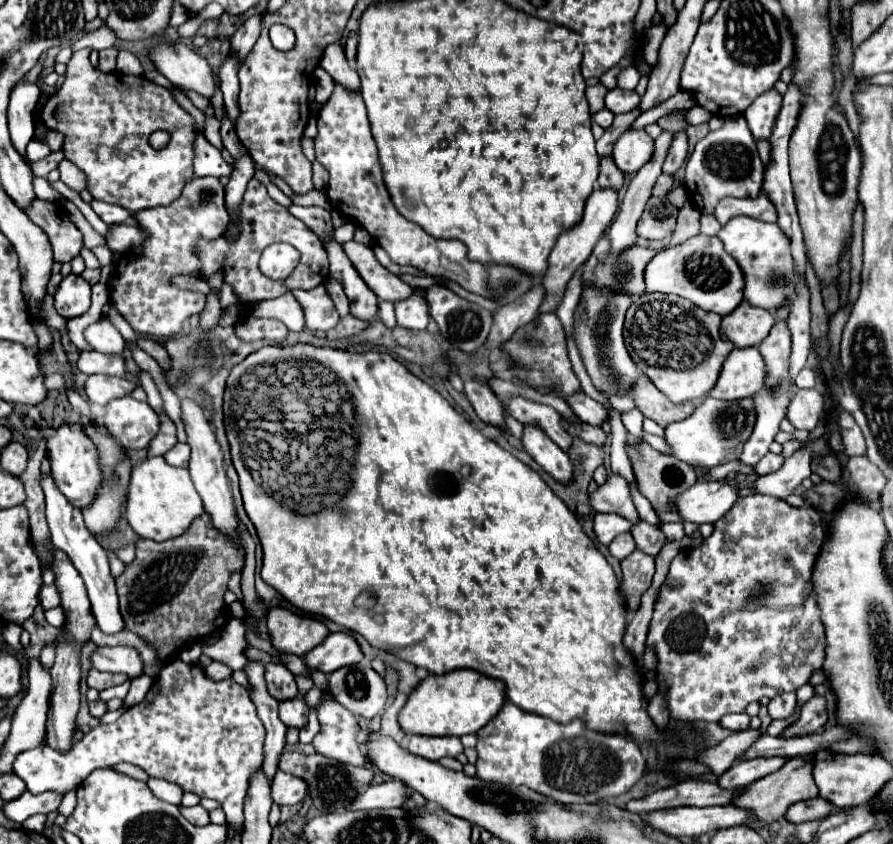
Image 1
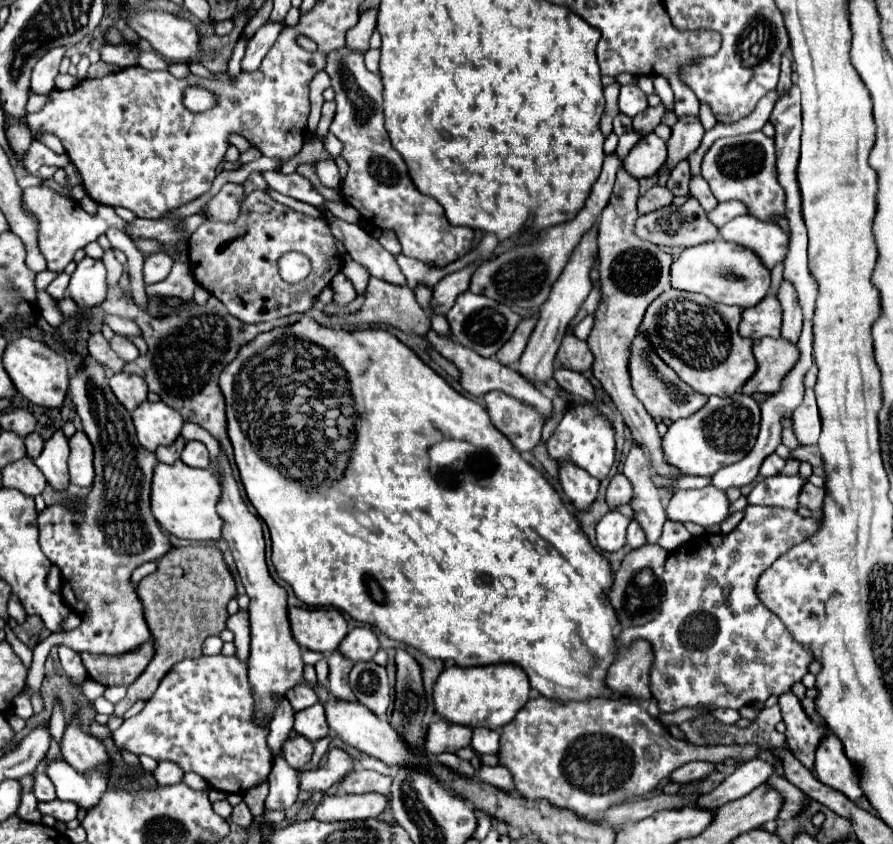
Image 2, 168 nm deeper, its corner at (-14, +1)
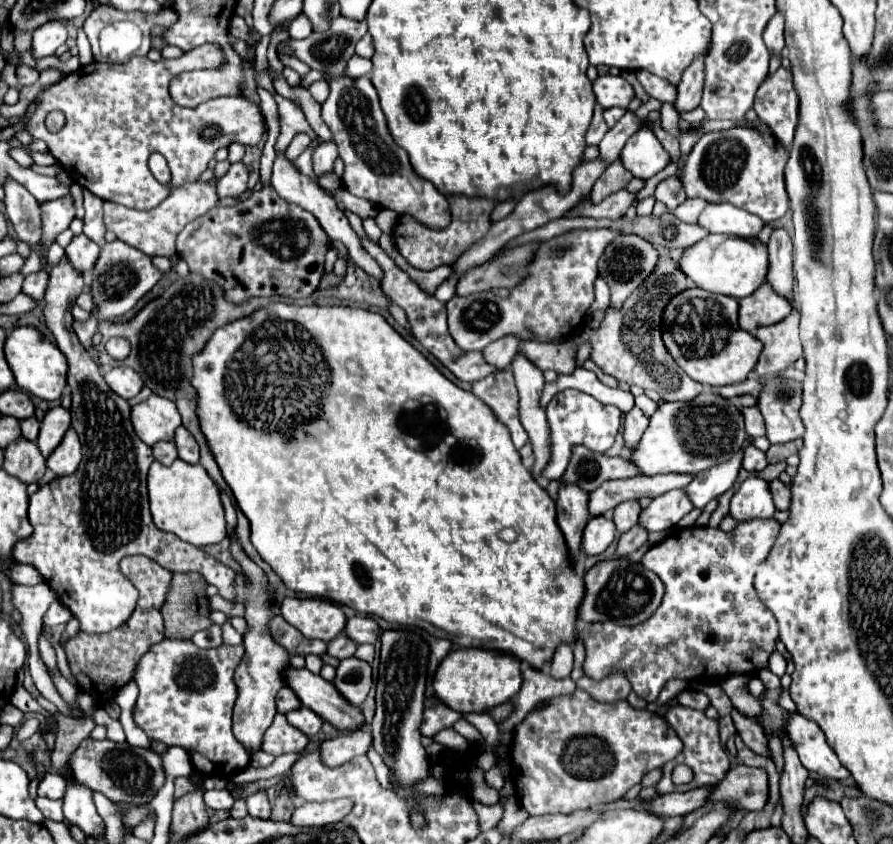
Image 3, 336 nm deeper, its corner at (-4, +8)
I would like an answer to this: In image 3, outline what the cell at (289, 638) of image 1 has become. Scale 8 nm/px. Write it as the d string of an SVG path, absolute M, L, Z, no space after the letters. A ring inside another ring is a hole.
M284 597L280 603L282 617L308 639L330 641L346 627L346 615L340 605L312 597Z

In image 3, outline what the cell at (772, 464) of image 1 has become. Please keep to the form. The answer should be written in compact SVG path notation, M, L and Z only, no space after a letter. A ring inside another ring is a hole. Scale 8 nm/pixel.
M752 443L744 447L742 467L744 467L746 471L750 471L750 473L754 473L754 471L762 471L766 465L768 465L768 461L766 461L766 455L764 455L760 449L756 449Z

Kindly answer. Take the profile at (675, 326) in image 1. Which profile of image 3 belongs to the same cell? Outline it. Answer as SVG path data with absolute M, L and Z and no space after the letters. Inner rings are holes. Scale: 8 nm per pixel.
M698 287L670 299L662 317L662 339L674 361L694 381L712 387L746 381L762 351L762 343L738 325L738 301Z

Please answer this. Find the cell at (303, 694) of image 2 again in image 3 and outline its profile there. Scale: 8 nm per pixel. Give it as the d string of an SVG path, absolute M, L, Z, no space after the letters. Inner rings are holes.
M282 687L282 689L278 691L276 705L278 705L278 713L288 713L288 711L298 709L302 703L300 703L300 699L296 697L296 693L292 693L290 687Z

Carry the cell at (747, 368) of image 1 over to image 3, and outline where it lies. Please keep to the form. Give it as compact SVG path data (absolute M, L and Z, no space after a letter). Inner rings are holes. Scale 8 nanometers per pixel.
M794 309L780 323L774 323L770 327L760 327L756 331L756 337L764 343L762 355L754 369L760 377L776 375L786 367L794 365L794 361L802 357L798 321L800 321L800 313Z

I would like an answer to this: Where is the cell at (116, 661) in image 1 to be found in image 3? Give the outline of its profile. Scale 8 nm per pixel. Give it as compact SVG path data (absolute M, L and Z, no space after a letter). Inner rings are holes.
M66 255L50 267L50 283L46 289L46 325L56 337L56 345L60 345L60 351L68 359L68 387L72 389L72 427L78 433L82 441L82 463L80 467L68 475L68 477L56 477L50 483L42 485L32 497L28 507L28 519L34 527L32 535L18 541L12 549L12 557L16 563L32 565L42 579L54 589L56 597L70 609L74 617L80 621L80 629L86 633L108 633L128 621L132 615L138 591L134 585L120 573L118 563L126 555L144 555L154 559L156 563L164 563L164 567L172 573L202 573L202 577L216 585L220 595L226 599L236 599L236 587L234 587L234 571L220 561L216 561L212 555L204 553L202 549L180 541L176 535L160 531L152 515L148 511L148 491L146 491L146 475L148 467L154 461L152 447L140 441L140 437L134 433L134 427L130 423L130 403L116 395L104 377L100 375L100 369L96 361L88 355L88 351L80 345L78 337L72 331L72 315L70 305L76 301L76 297L84 289L84 275L76 273L74 267L66 261Z

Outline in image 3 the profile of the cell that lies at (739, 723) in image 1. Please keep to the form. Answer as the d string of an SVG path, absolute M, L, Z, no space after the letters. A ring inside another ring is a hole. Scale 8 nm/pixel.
M684 689L684 691L680 691L674 699L676 699L680 705L686 705L686 707L692 707L692 709L698 709L698 711L704 711L704 709L710 705L710 699L708 699L702 691Z

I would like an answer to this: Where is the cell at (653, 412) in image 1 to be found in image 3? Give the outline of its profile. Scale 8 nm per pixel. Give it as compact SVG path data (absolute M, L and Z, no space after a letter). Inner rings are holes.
M660 257L658 265L654 267L654 273L650 273L650 277L646 277L646 281L638 289L634 289L634 293L630 293L622 309L610 307L606 311L602 325L596 331L580 331L578 335L574 335L574 341L590 341L590 359L604 373L616 377L618 381L626 381L628 385L638 385L642 389L656 391L662 401L690 401L700 391L704 391L704 385L696 383L682 369L678 369L678 365L662 345L660 331L662 309L666 309L666 301L670 301L670 297L676 297L678 293L690 287L694 287L694 283L682 273L682 269L678 269L678 261L670 257Z

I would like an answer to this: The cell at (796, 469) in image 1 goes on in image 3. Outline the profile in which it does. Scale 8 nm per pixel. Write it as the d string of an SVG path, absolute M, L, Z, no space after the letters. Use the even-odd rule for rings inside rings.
M748 477L730 501L730 517L738 523L750 519L770 519L774 511L770 487L760 477Z

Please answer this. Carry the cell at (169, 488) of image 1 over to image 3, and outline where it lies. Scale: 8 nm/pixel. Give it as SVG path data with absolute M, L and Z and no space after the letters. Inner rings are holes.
M176 459L170 467L166 467L154 461L148 471L148 495L154 525L158 529L170 531L196 547L216 545L227 536L220 491L202 465L190 465Z

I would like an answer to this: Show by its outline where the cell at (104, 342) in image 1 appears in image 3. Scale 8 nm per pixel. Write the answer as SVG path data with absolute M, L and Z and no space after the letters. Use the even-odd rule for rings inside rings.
M114 337L114 339L110 339L106 343L106 351L108 351L108 355L112 359L122 361L122 359L126 359L130 355L130 343L126 339L122 339L122 337Z

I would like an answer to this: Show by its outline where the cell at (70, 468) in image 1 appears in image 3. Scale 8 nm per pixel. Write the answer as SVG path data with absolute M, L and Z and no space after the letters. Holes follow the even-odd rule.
M70 427L58 445L54 453L48 457L48 469L52 469L56 475L70 475L78 469L78 463L82 459L82 447L76 431Z

